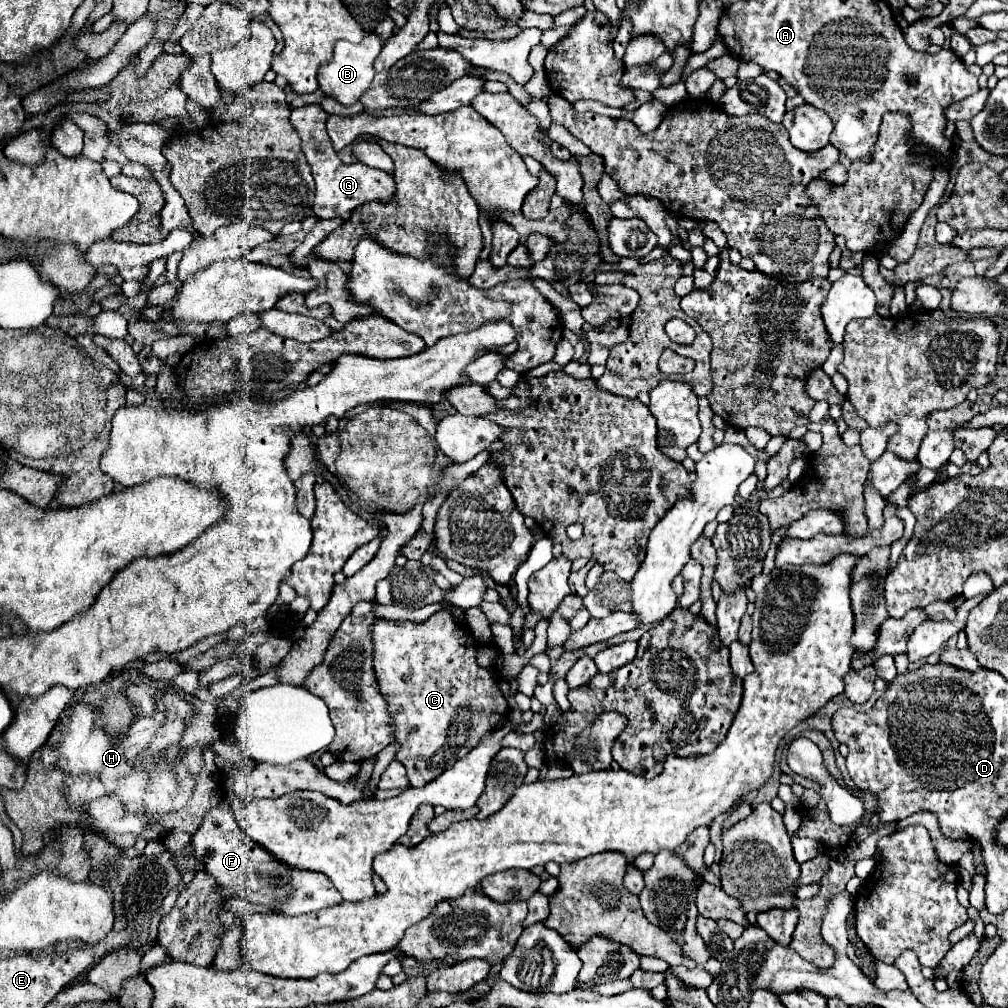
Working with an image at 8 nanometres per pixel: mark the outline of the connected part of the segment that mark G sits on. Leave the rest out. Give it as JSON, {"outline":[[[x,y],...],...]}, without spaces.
{"outline":[[[308,104],[302,108],[294,108],[290,114],[292,126],[300,134],[302,140],[302,152],[306,154],[306,160],[310,164],[314,182],[316,182],[316,200],[312,204],[312,210],[318,218],[342,218],[348,220],[354,210],[358,210],[366,202],[378,202],[388,204],[394,200],[396,184],[394,178],[378,168],[370,168],[362,162],[356,164],[344,164],[338,154],[332,154],[332,144],[326,134],[326,120],[328,114],[318,104]]]}

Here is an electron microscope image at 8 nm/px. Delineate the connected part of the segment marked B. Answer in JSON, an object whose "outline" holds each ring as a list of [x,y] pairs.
{"outline":[[[366,34],[362,44],[352,44],[352,42],[346,42],[346,40],[336,42],[332,60],[318,70],[320,90],[326,96],[332,96],[334,100],[338,100],[340,104],[352,106],[368,90],[368,86],[370,86],[370,82],[374,78],[372,64],[376,60],[376,56],[380,54],[380,50],[382,50],[382,42],[380,42],[380,38],[376,34]]]}

